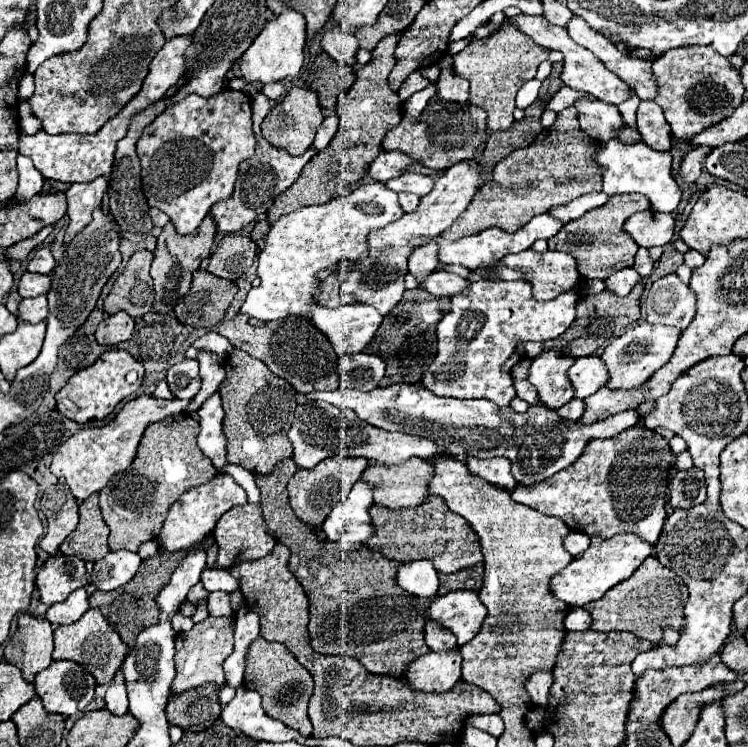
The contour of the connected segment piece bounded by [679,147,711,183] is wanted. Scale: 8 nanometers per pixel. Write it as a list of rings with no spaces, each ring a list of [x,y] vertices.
[[[695,147],[691,149],[685,157],[683,157],[683,163],[681,163],[681,169],[679,169],[679,177],[685,181],[685,183],[695,183],[695,179],[699,177],[701,173],[701,161],[711,153],[709,147]]]

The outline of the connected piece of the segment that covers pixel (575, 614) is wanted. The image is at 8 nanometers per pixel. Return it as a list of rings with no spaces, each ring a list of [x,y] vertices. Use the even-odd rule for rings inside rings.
[[[573,607],[565,621],[563,621],[567,631],[587,631],[591,627],[591,615],[583,607]]]

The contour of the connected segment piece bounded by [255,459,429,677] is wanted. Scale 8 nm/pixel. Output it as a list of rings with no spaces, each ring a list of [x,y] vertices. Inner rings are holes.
[[[285,459],[273,473],[255,475],[255,481],[261,491],[261,509],[269,535],[291,549],[289,571],[303,585],[309,599],[307,627],[313,651],[353,657],[365,671],[375,675],[403,677],[407,663],[429,653],[423,639],[425,607],[415,595],[395,585],[401,563],[377,555],[363,543],[339,545],[321,539],[317,529],[307,527],[307,523],[293,513],[285,485],[295,471],[295,461]]]

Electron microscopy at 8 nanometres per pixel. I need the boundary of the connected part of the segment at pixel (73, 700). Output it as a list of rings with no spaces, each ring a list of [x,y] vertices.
[[[53,661],[35,675],[33,685],[43,707],[59,715],[81,713],[91,703],[97,687],[93,675],[75,661]]]

